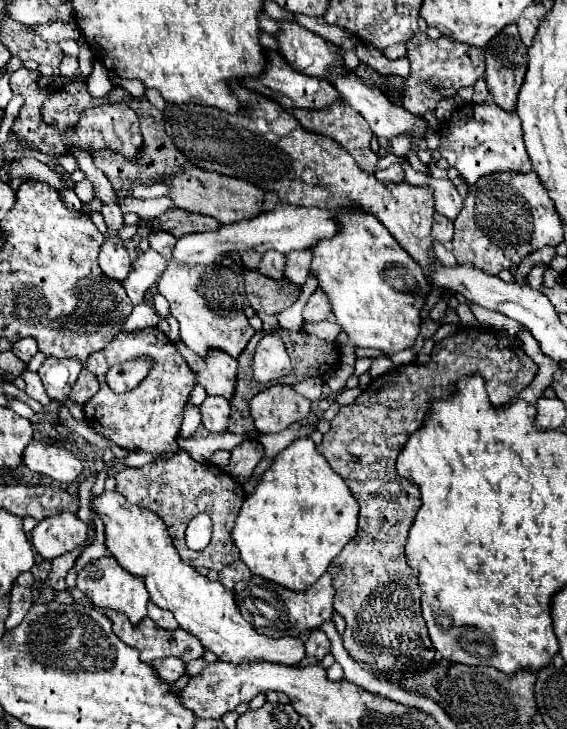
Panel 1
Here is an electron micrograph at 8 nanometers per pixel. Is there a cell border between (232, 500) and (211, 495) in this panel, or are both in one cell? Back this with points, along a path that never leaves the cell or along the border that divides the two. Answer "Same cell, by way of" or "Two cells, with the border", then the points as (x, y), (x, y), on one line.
Same cell, by way of (232, 499)

